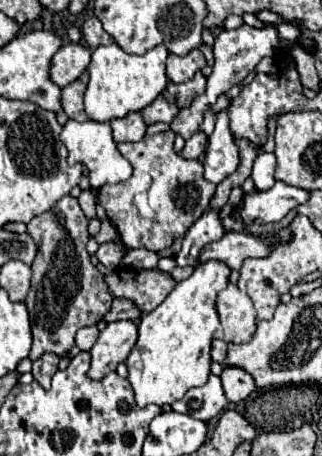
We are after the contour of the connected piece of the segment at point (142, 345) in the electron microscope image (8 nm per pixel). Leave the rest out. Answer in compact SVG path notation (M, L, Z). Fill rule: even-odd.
M223 261L199 263L193 275L179 281L167 299L139 319L139 339L125 361L129 367L129 383L135 391L139 407L149 403L171 405L181 399L189 389L205 385L211 373L211 341L219 327L219 315L215 307L217 293L229 285L231 269Z

